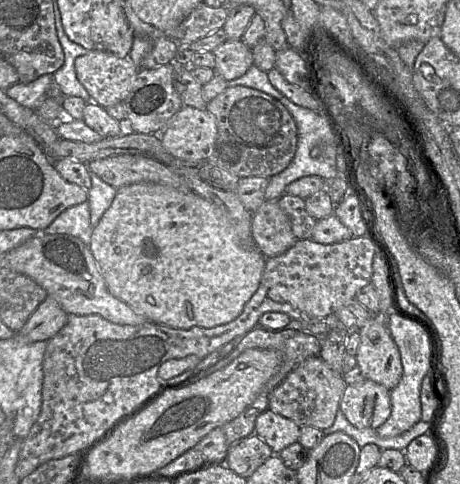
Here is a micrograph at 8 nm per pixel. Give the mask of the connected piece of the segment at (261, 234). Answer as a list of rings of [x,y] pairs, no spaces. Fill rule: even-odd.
[[[266,200],[252,213],[252,236],[266,258],[283,254],[298,241],[278,200]]]

